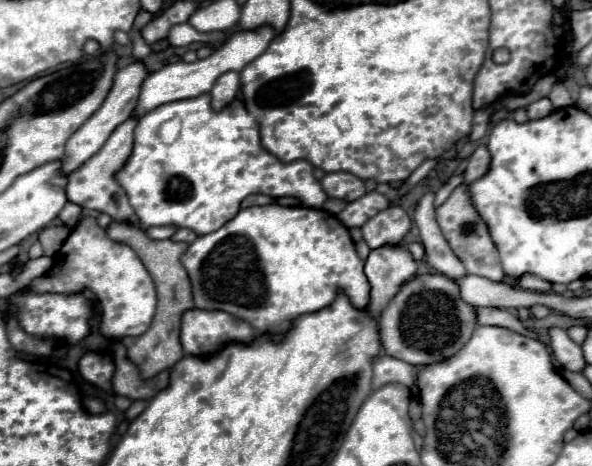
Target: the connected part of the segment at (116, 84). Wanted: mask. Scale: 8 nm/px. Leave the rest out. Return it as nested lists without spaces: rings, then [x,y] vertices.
[[[133,61],[131,65],[123,67],[121,71],[115,73],[115,79],[113,79],[113,87],[109,91],[109,95],[105,97],[103,105],[69,137],[69,141],[65,143],[65,157],[61,161],[61,173],[63,175],[69,175],[73,173],[75,169],[79,169],[89,157],[93,157],[103,145],[105,141],[109,139],[109,135],[123,123],[129,119],[131,115],[131,107],[135,107],[135,99],[139,97],[139,83],[143,83],[143,79],[147,77],[147,71],[145,71],[145,65],[141,61]]]

